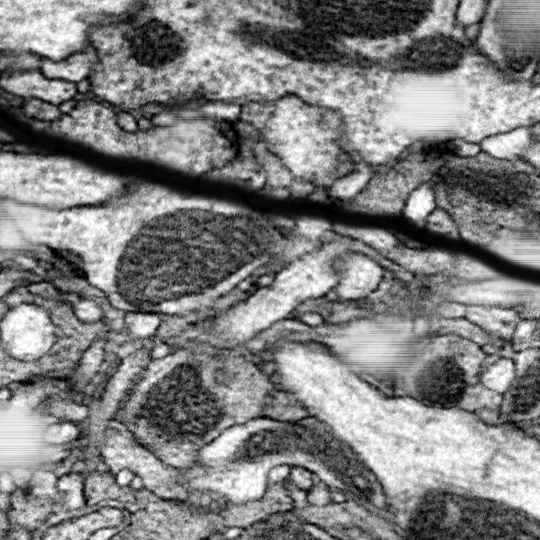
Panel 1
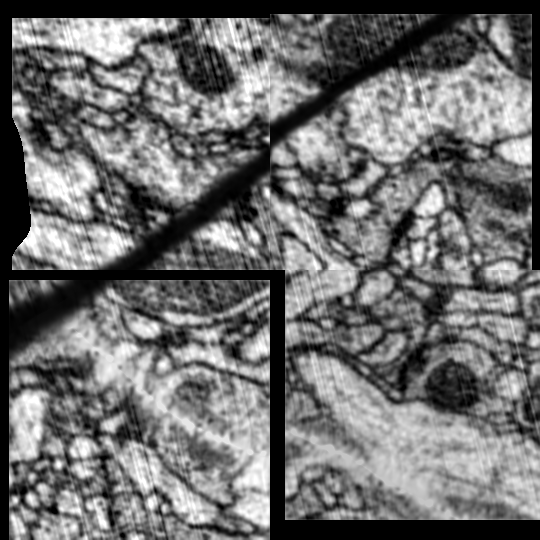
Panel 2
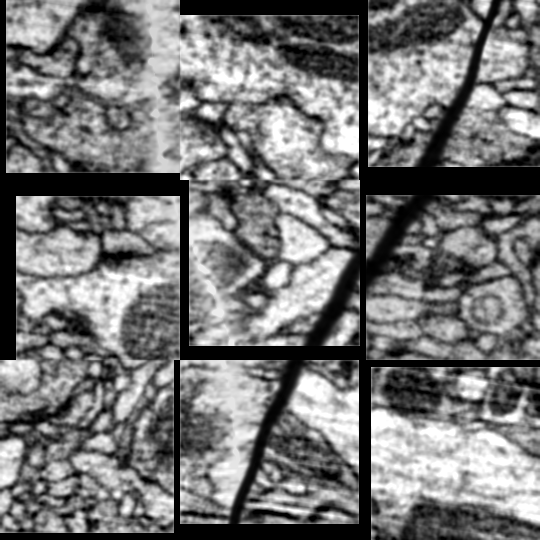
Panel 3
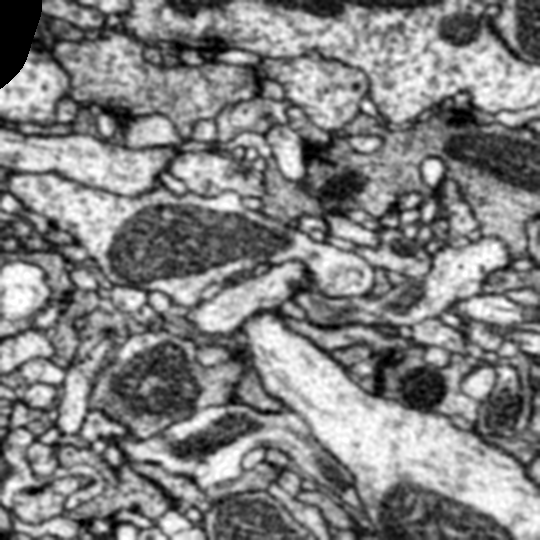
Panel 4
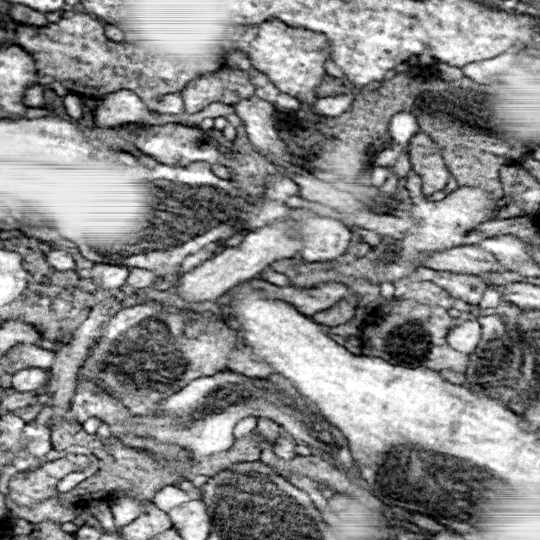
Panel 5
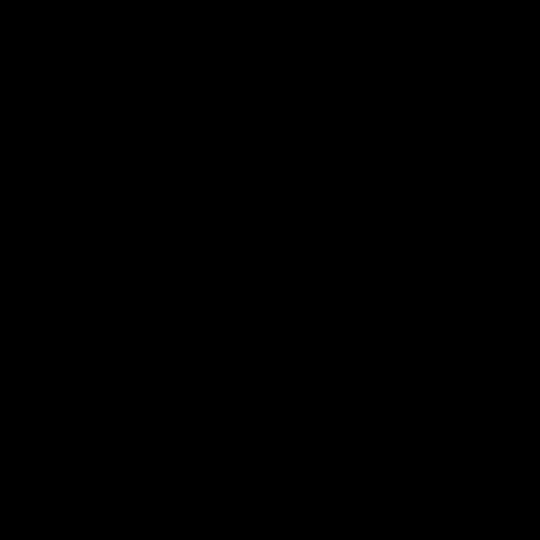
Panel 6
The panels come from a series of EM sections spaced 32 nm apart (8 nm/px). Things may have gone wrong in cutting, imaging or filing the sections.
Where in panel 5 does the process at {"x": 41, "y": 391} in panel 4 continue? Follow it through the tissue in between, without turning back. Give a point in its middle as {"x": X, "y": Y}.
{"x": 30, "y": 380}

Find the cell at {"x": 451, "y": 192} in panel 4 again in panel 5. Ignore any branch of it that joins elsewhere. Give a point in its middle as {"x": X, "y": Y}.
{"x": 426, "y": 158}

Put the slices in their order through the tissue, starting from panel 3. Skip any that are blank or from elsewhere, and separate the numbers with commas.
3, 2, 1, 5, 4

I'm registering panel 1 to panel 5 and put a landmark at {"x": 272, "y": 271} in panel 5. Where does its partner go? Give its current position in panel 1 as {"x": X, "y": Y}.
{"x": 305, "y": 310}

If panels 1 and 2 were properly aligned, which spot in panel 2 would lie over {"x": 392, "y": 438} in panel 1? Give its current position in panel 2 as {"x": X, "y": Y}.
{"x": 402, "y": 440}

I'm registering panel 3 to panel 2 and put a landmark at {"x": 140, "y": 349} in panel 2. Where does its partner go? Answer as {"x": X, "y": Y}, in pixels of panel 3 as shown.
{"x": 132, "y": 379}

